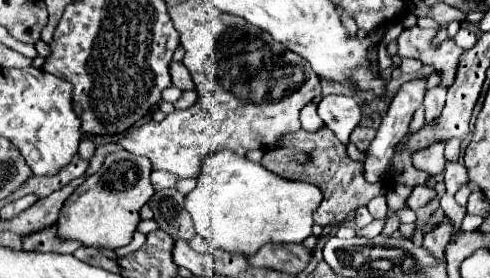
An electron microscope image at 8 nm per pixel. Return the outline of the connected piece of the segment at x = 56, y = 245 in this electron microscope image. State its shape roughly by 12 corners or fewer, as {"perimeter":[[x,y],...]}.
{"perimeter":[[57,224],[23,238],[23,250],[73,254],[83,244],[57,236]]}

